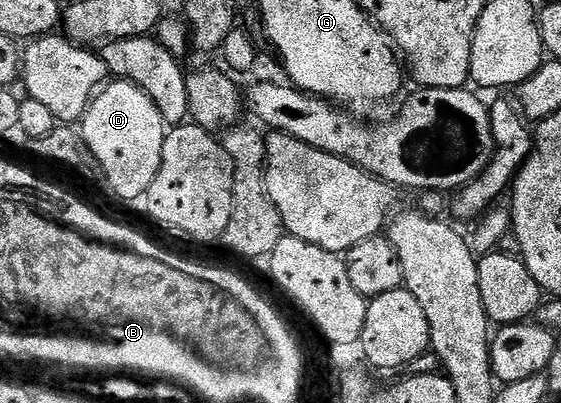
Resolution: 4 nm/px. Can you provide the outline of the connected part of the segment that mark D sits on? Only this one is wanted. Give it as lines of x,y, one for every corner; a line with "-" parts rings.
110,82
96,92
80,120
79,130
90,153
99,161
104,182
109,182
110,189
121,199
140,200
151,181
155,181
155,173
159,173
167,134
167,125
151,97
134,83

